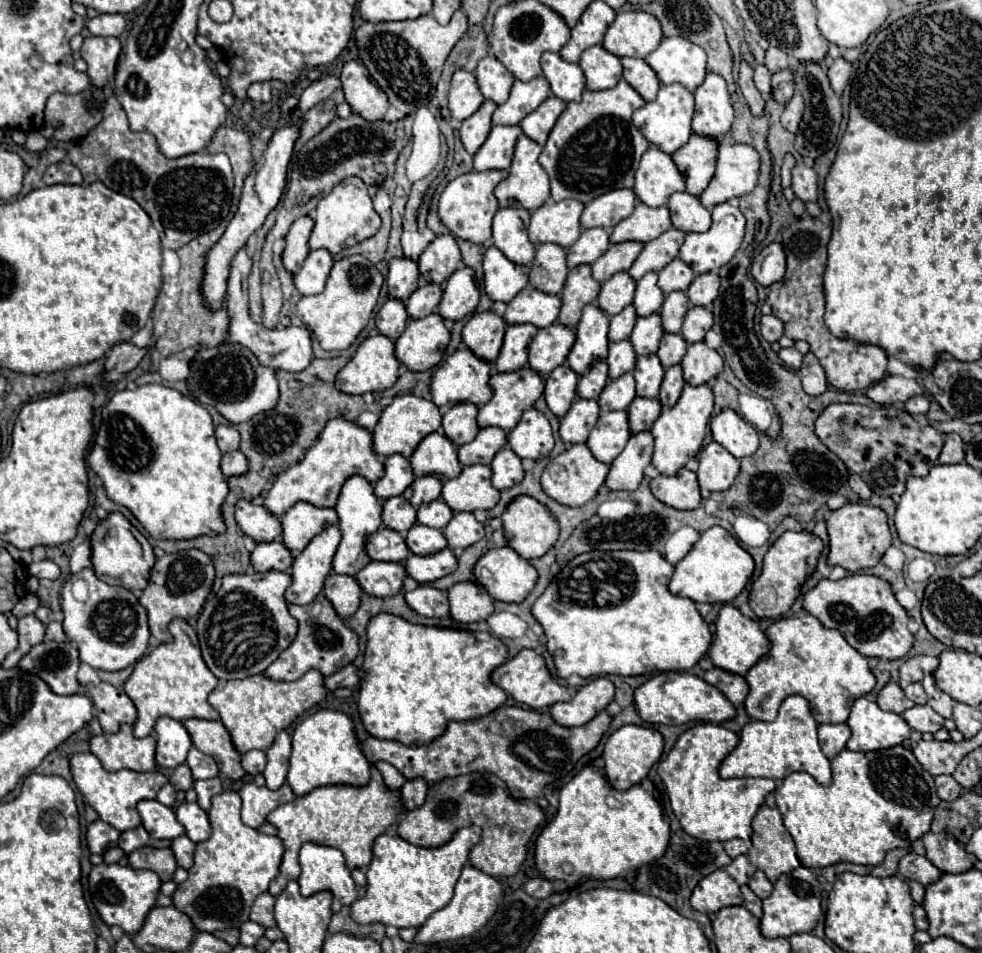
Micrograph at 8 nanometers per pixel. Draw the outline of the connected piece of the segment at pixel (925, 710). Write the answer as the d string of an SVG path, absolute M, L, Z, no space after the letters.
M914 705L902 713L902 719L920 733L936 733L944 725L944 719L930 705Z

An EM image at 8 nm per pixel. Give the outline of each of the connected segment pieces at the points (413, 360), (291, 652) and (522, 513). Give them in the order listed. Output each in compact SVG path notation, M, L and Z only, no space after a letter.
M440 315L410 319L406 331L394 341L396 359L410 371L428 371L436 367L448 347L450 331Z
M322 593L310 605L288 605L288 611L298 621L298 635L264 671L264 677L272 681L296 681L310 669L318 669L322 675L332 675L336 669L354 661L358 655L358 635L336 615L334 607Z
M528 495L516 497L506 507L506 511L500 515L500 519L502 519L502 529L504 529L504 537L508 541L508 547L512 547L526 561L532 561L532 559L542 557L556 543L556 537L558 537L558 521L534 497L528 497Z

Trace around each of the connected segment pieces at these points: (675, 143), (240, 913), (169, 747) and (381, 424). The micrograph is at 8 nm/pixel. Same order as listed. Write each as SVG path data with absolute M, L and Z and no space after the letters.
M674 83L674 85L662 85L658 91L658 97L634 113L632 123L640 129L640 133L646 137L650 145L656 145L660 151L672 155L688 141L692 133L692 127L690 127L692 115L694 115L694 95L686 87Z
M224 791L212 799L208 821L212 837L196 845L194 865L188 879L172 895L174 907L190 917L196 931L214 933L218 929L238 929L248 921L254 899L268 891L270 881L278 875L284 845L278 837L262 835L240 819L240 797L236 791Z
M162 717L154 725L156 737L156 763L168 769L174 769L186 761L192 739L184 725L176 719Z
M408 393L404 397L394 397L394 401L382 411L380 421L376 423L376 429L372 431L372 449L380 457L390 457L390 455L398 453L408 459L414 453L414 449L418 447L418 443L426 435L438 431L440 425L442 425L442 415L432 401L426 401L412 393Z

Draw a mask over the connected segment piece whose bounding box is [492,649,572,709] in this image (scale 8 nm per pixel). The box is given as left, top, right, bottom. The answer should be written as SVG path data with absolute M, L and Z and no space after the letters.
M522 649L518 655L514 655L512 659L508 659L504 665L496 667L492 673L492 683L502 687L510 697L514 697L514 701L524 703L532 709L544 709L544 707L552 707L558 701L570 701L572 695L566 687L558 685L550 673L548 667L542 659L542 655L536 655L532 649Z

